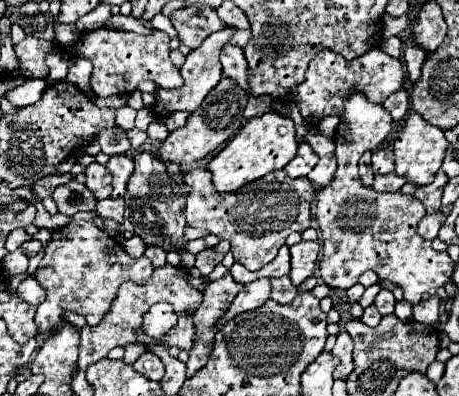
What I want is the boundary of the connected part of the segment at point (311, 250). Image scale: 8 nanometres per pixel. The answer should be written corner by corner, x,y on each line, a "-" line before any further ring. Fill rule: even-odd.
305,242
291,246
291,280
295,286
299,286
305,278
309,278
315,272
315,262
319,256
319,242

